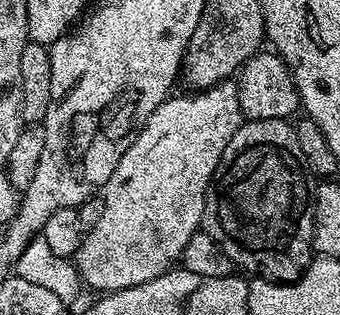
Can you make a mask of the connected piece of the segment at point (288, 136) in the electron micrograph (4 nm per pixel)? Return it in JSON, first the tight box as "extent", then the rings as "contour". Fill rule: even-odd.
{"extent":[201,119,315,283],"contour":[[[250,119],[242,122],[231,141],[227,141],[227,149],[223,149],[213,182],[205,192],[201,226],[204,234],[210,235],[221,246],[230,264],[234,268],[242,267],[237,269],[246,276],[268,279],[270,283],[294,283],[309,268],[315,258],[311,176],[292,122],[284,119]]]}

